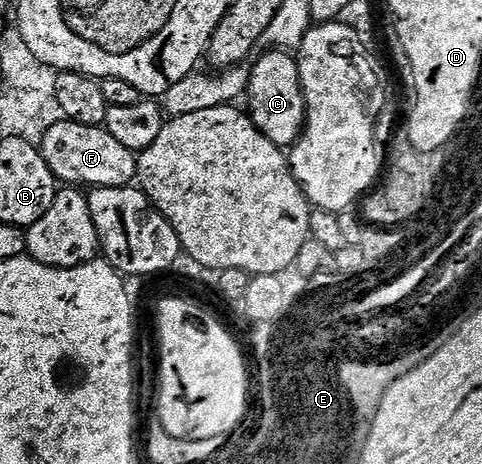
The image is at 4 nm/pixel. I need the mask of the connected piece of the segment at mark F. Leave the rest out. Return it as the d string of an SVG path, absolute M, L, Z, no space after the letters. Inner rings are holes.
M62 118L45 131L39 142L41 156L47 161L51 173L65 185L77 189L94 187L128 187L137 178L137 155L122 142L115 141L104 126L77 124Z

